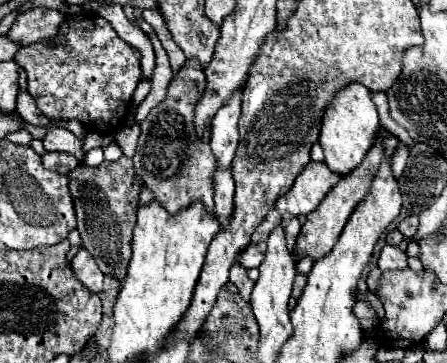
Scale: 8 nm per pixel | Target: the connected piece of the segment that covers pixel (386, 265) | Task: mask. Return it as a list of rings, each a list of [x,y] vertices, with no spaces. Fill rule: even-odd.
[[[384,246],[378,256],[378,268],[384,270],[402,270],[408,268],[406,264],[406,252],[402,252],[398,246]]]

